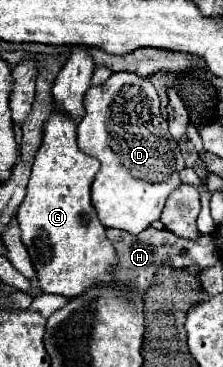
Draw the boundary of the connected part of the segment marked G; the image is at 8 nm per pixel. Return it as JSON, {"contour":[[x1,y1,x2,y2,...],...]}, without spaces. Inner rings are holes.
{"contour":[[51,112,33,162,25,200,17,210,21,242,35,266,39,288,47,294,65,296,67,300,81,296,91,286,113,286,119,292,125,288,125,284,113,276,117,254,91,204,89,192,99,170,99,160,79,150,75,128,75,120,65,112]]}

